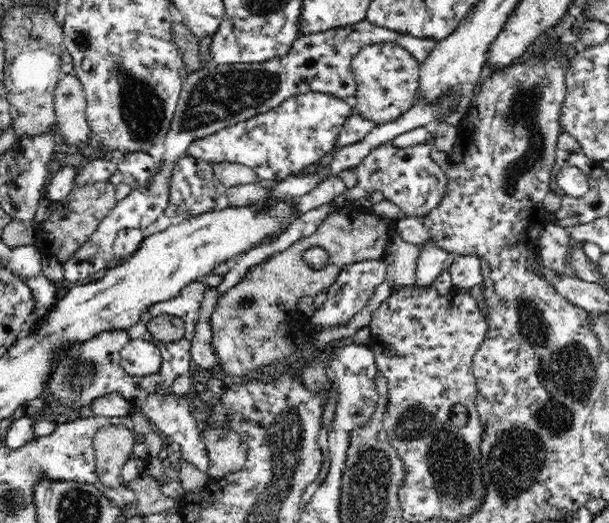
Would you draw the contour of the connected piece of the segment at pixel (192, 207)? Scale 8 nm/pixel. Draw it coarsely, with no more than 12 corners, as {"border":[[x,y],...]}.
{"border":[[174,163],[169,204],[184,220],[230,205],[211,163]]}

